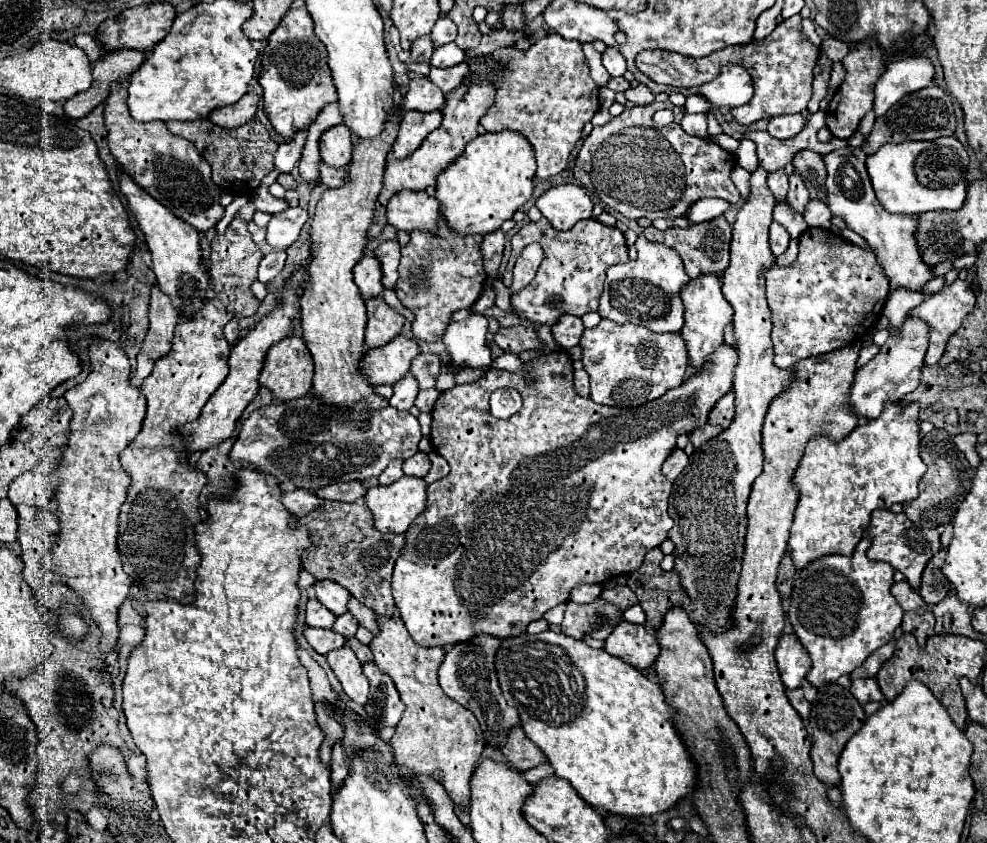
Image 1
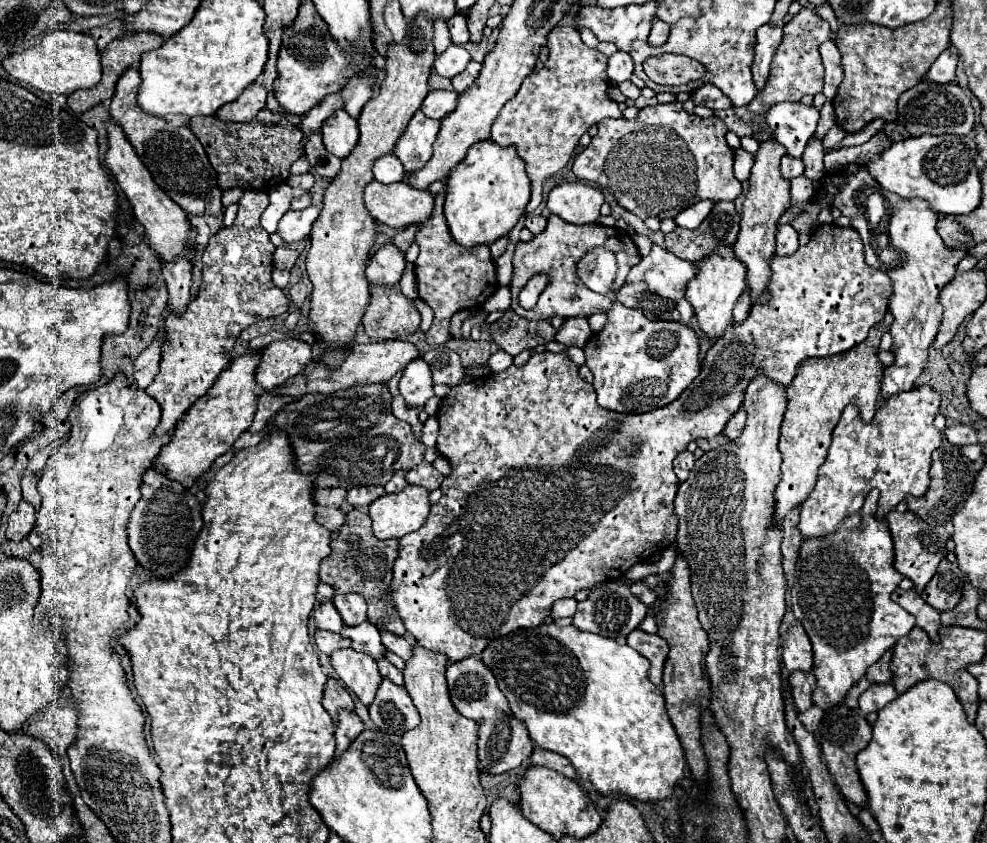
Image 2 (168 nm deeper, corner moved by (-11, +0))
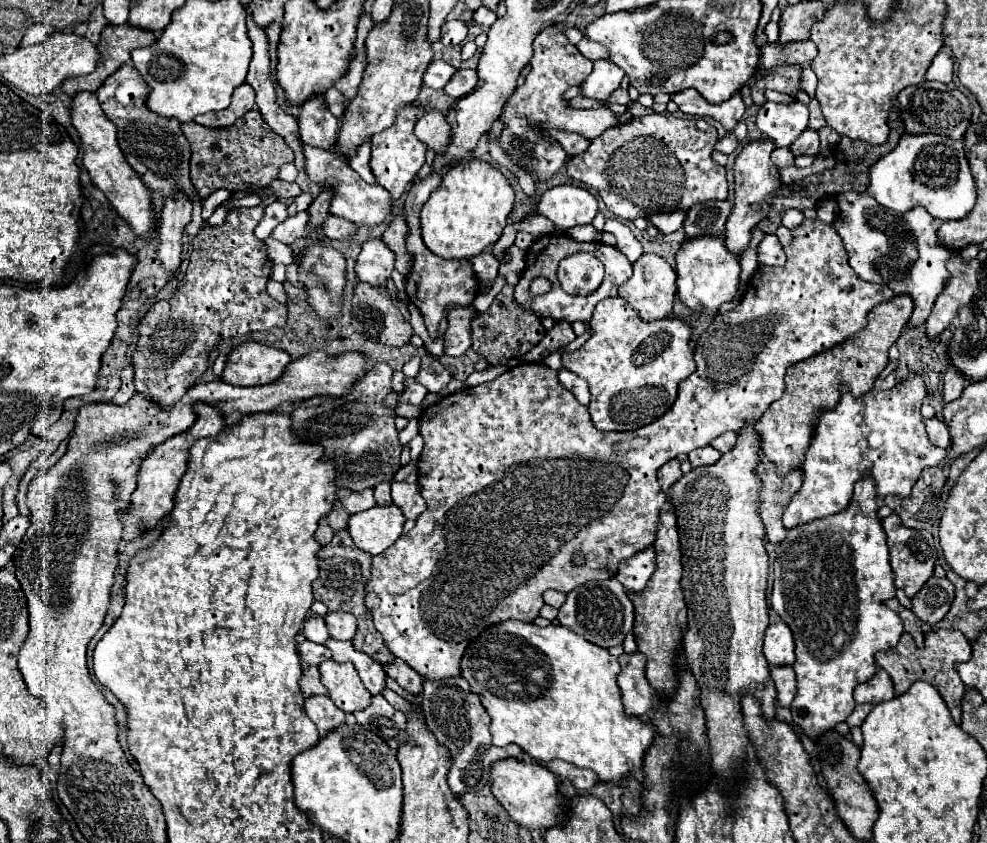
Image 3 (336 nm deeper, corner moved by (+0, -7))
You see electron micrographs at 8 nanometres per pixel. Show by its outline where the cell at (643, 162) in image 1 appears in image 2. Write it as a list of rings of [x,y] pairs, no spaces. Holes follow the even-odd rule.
[[[679,101],[643,107],[639,115],[631,121],[627,119],[605,119],[597,123],[599,133],[591,139],[589,147],[577,155],[573,163],[573,173],[581,181],[597,183],[601,189],[611,191],[618,199],[619,205],[631,213],[647,219],[675,219],[677,213],[695,205],[703,199],[713,201],[735,201],[743,187],[733,177],[733,149],[725,141],[727,127],[719,117],[701,119],[697,115],[689,115]]]

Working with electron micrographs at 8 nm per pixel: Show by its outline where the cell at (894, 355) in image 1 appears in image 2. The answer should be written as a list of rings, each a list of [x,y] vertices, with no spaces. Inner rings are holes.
[[[859,167],[847,175],[839,185],[839,193],[833,199],[833,207],[851,219],[851,227],[861,235],[865,243],[865,263],[889,275],[893,283],[893,295],[889,297],[889,311],[895,317],[891,325],[893,335],[893,365],[885,367],[881,379],[881,397],[889,399],[895,393],[911,391],[915,379],[923,373],[929,361],[929,347],[939,333],[941,305],[937,303],[939,291],[953,279],[955,265],[967,255],[965,251],[945,249],[939,233],[935,231],[937,213],[925,205],[925,201],[901,201],[893,193],[883,191],[873,179],[867,167]],[[879,193],[883,197],[883,213],[879,221],[871,221],[869,197]]]

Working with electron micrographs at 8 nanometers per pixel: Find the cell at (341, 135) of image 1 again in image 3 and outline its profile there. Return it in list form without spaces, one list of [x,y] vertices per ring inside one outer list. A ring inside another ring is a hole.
[[[312,96],[300,106],[298,132],[304,144],[330,150],[338,138],[338,120],[328,110],[324,96]]]

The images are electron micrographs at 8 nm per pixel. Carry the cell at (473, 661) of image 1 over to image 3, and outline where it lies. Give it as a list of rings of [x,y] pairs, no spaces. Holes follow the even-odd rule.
[[[454,676],[450,680],[436,680],[424,682],[422,692],[422,714],[424,722],[436,740],[450,750],[452,766],[448,772],[448,786],[456,796],[464,796],[466,792],[476,792],[484,788],[490,780],[490,768],[496,760],[516,758],[522,754],[522,748],[516,744],[508,746],[494,746],[490,740],[490,716],[482,708],[478,696],[470,692],[470,686],[462,676]]]

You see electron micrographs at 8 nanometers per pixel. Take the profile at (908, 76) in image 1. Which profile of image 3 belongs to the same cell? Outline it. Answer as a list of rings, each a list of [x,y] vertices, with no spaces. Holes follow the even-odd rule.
[[[938,52],[936,58],[932,60],[932,66],[928,68],[928,80],[938,80],[948,84],[952,80],[952,74],[954,74],[954,60],[948,54]]]

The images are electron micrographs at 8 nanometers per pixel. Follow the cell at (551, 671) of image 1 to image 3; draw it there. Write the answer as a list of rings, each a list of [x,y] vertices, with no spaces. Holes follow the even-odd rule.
[[[504,620],[500,624],[494,624],[490,628],[486,628],[476,640],[472,640],[462,656],[460,662],[462,668],[462,676],[468,680],[470,684],[470,692],[478,694],[482,706],[486,708],[486,712],[490,714],[492,722],[490,722],[490,734],[492,734],[492,744],[494,746],[506,746],[510,742],[518,744],[526,754],[530,754],[534,760],[538,762],[550,762],[554,758],[560,758],[564,762],[570,762],[578,768],[590,768],[598,774],[598,778],[602,782],[610,780],[610,782],[622,782],[632,770],[642,770],[642,760],[644,754],[648,750],[648,746],[652,744],[654,736],[656,736],[656,728],[650,722],[644,722],[640,718],[630,718],[624,714],[624,706],[622,706],[622,694],[620,688],[616,684],[616,676],[618,676],[618,658],[612,656],[608,650],[602,650],[596,644],[590,644],[584,636],[568,630],[566,626],[554,626],[548,624],[546,628],[540,628],[536,624],[528,624],[528,622],[520,622],[520,620]]]

